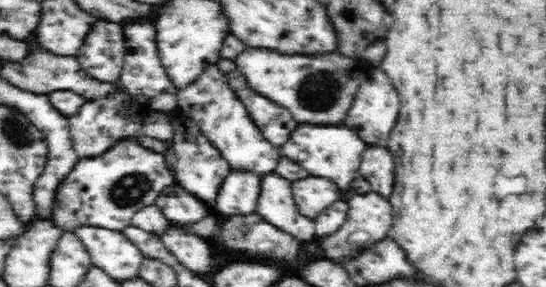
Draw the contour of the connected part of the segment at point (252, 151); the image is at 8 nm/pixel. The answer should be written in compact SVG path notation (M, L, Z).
M210 64L193 82L177 92L178 111L186 112L200 129L200 132L220 151L222 158L228 161L231 170L248 171L254 174L268 174L276 168L280 152L264 140L260 130L248 114L247 107L232 90L227 78L219 70L218 64Z

